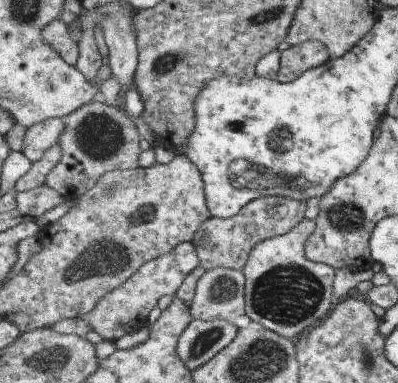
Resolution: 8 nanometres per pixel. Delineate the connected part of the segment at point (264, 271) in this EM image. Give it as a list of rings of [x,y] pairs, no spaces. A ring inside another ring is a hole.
[[[304,218],[293,230],[271,237],[255,245],[249,254],[243,272],[246,274],[246,314],[281,336],[296,340],[307,329],[317,326],[327,318],[337,300],[334,294],[334,278],[337,269],[306,257],[306,242],[317,229],[316,219]]]

